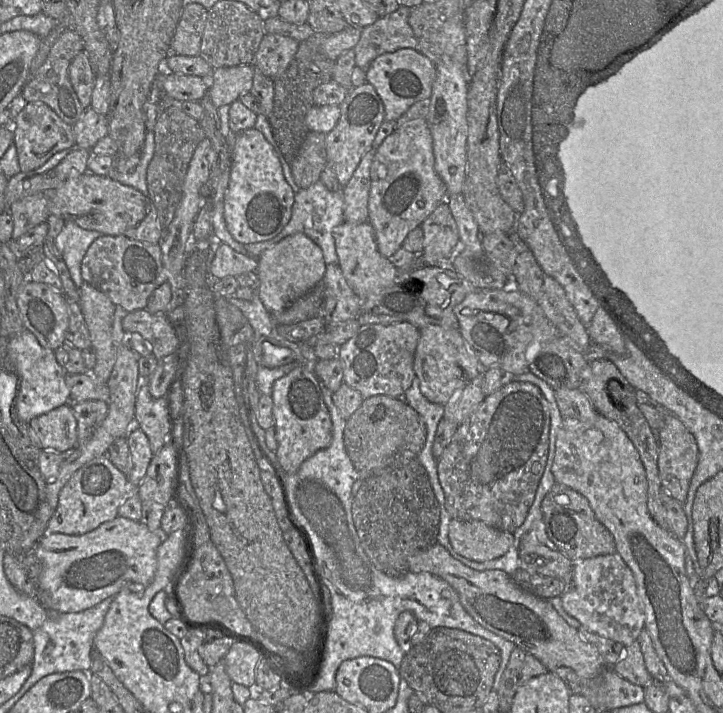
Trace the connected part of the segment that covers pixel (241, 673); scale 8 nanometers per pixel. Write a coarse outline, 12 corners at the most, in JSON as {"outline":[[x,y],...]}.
{"outline":[[233,642],[223,662],[232,682],[257,689],[260,655]]}

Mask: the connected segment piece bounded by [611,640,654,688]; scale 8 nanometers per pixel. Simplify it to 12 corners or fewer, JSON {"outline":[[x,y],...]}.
{"outline":[[637,640],[611,668],[642,688],[654,680]]}

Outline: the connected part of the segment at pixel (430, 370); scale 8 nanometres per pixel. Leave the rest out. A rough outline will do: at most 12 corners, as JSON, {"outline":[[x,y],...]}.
{"outline":[[420,329],[414,371],[445,405],[483,368],[459,330]]}

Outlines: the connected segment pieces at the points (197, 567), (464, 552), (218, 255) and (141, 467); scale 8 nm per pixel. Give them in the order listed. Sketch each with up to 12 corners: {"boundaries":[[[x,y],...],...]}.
{"boundaries":[[[211,540],[178,585],[191,622],[253,638],[232,576]],[[451,519],[460,556],[486,562],[504,556],[513,533],[473,520]],[[214,239],[215,279],[256,272],[258,258]],[[138,425],[126,438],[131,461],[126,476],[137,487],[153,454],[147,436]]]}

